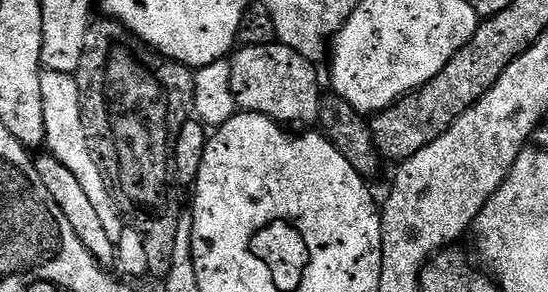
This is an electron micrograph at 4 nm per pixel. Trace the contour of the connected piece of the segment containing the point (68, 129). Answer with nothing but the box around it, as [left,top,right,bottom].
[41,69,127,239]

